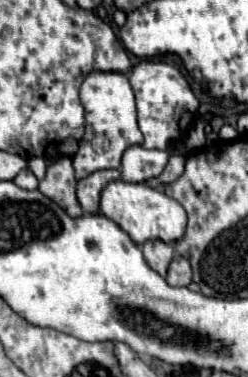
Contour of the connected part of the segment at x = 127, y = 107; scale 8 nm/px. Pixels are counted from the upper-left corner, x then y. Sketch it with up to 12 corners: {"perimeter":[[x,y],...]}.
{"perimeter":[[89,73],[75,177],[119,169],[143,141],[127,75]]}

